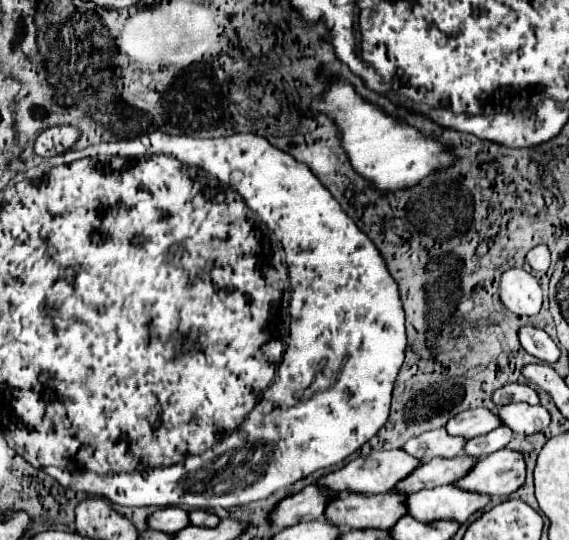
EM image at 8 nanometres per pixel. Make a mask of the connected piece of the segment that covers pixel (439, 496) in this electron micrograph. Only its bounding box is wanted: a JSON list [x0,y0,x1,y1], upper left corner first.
[409,485,489,523]

